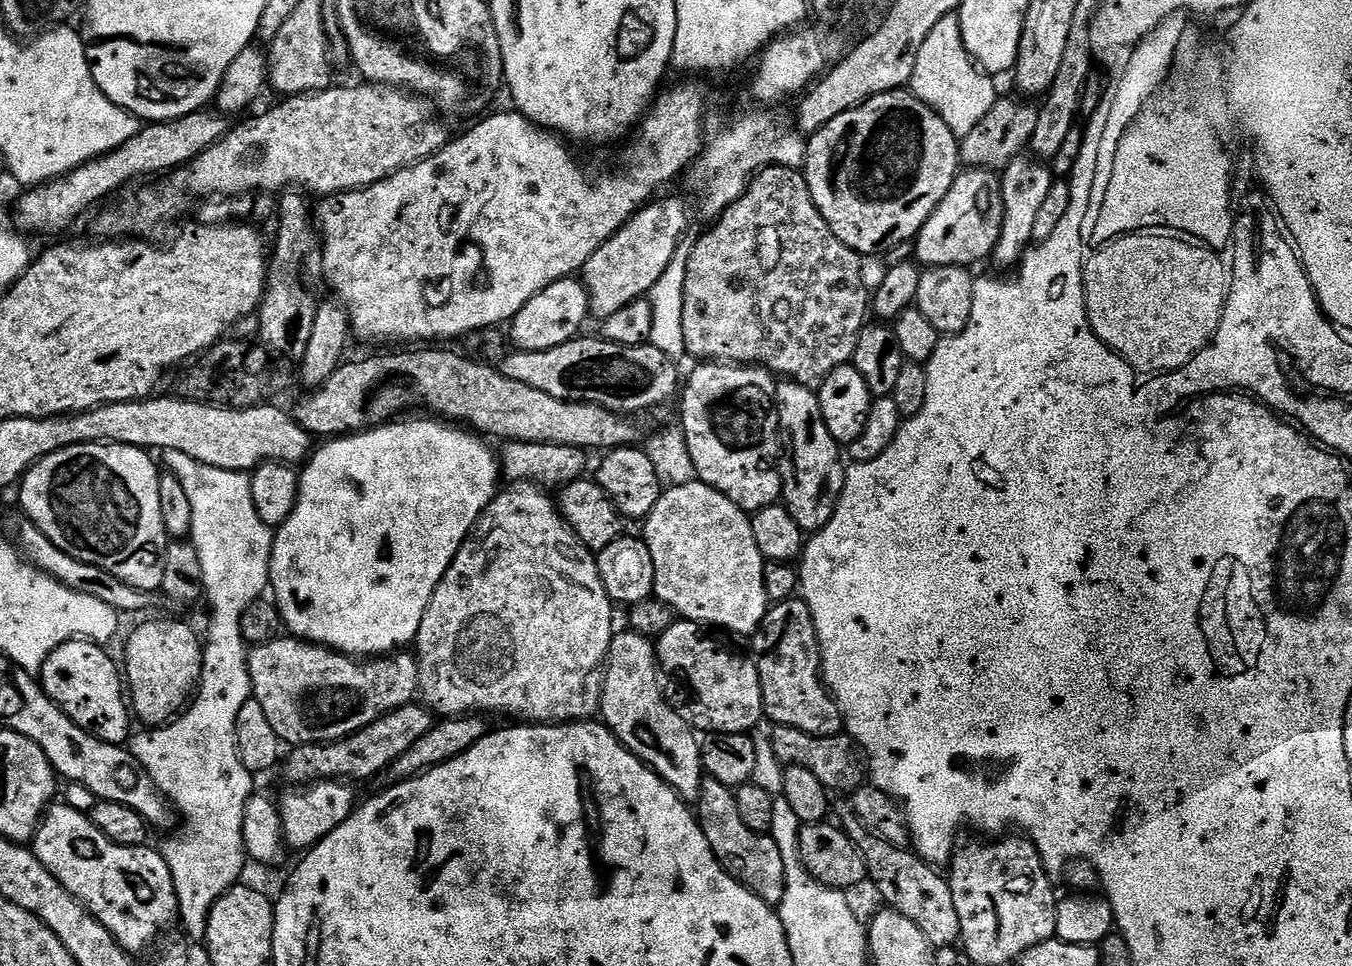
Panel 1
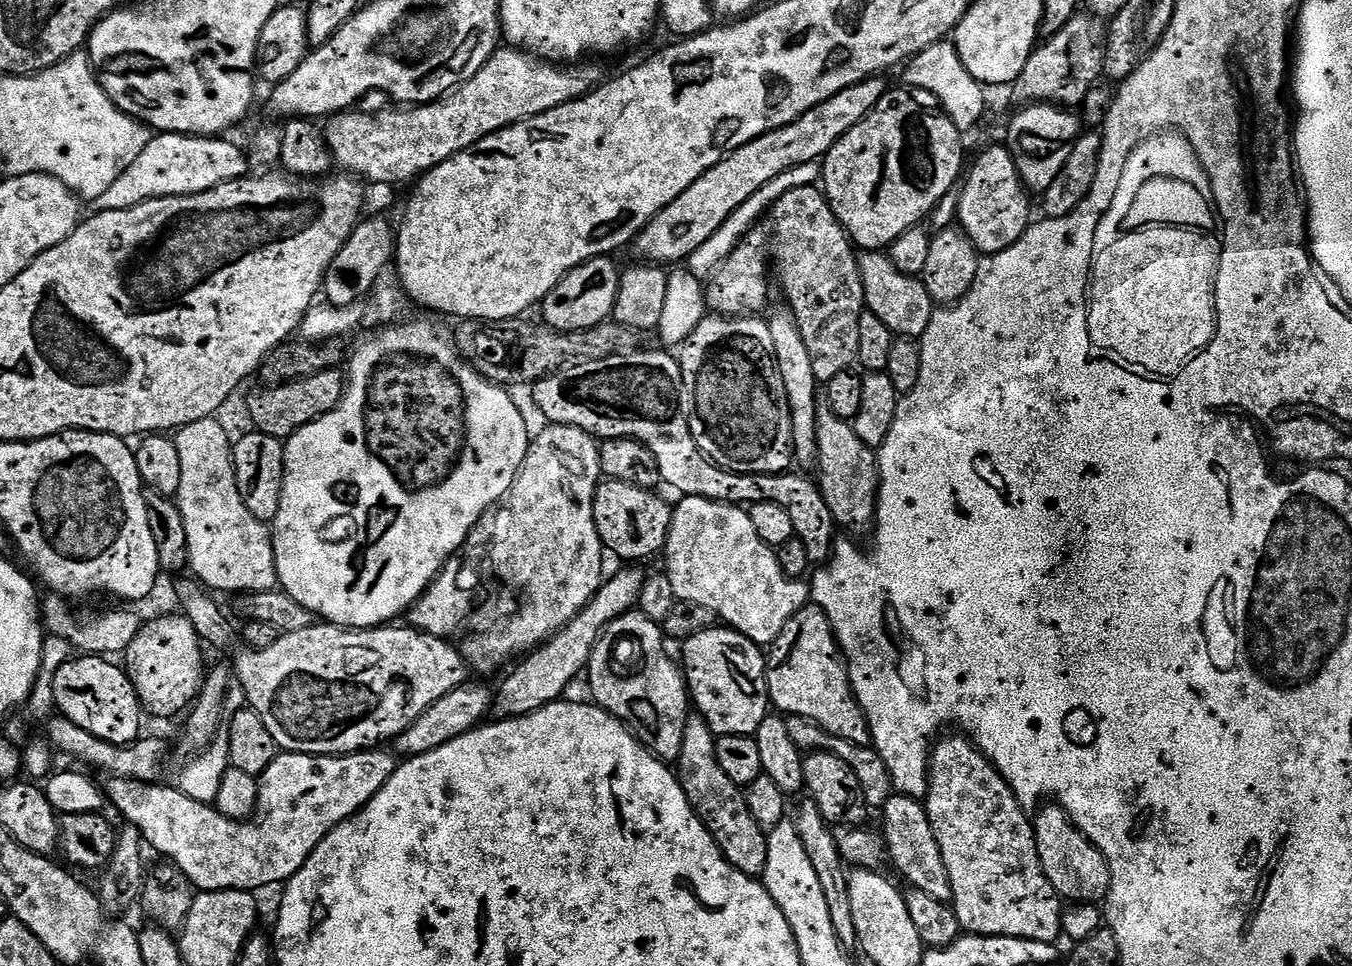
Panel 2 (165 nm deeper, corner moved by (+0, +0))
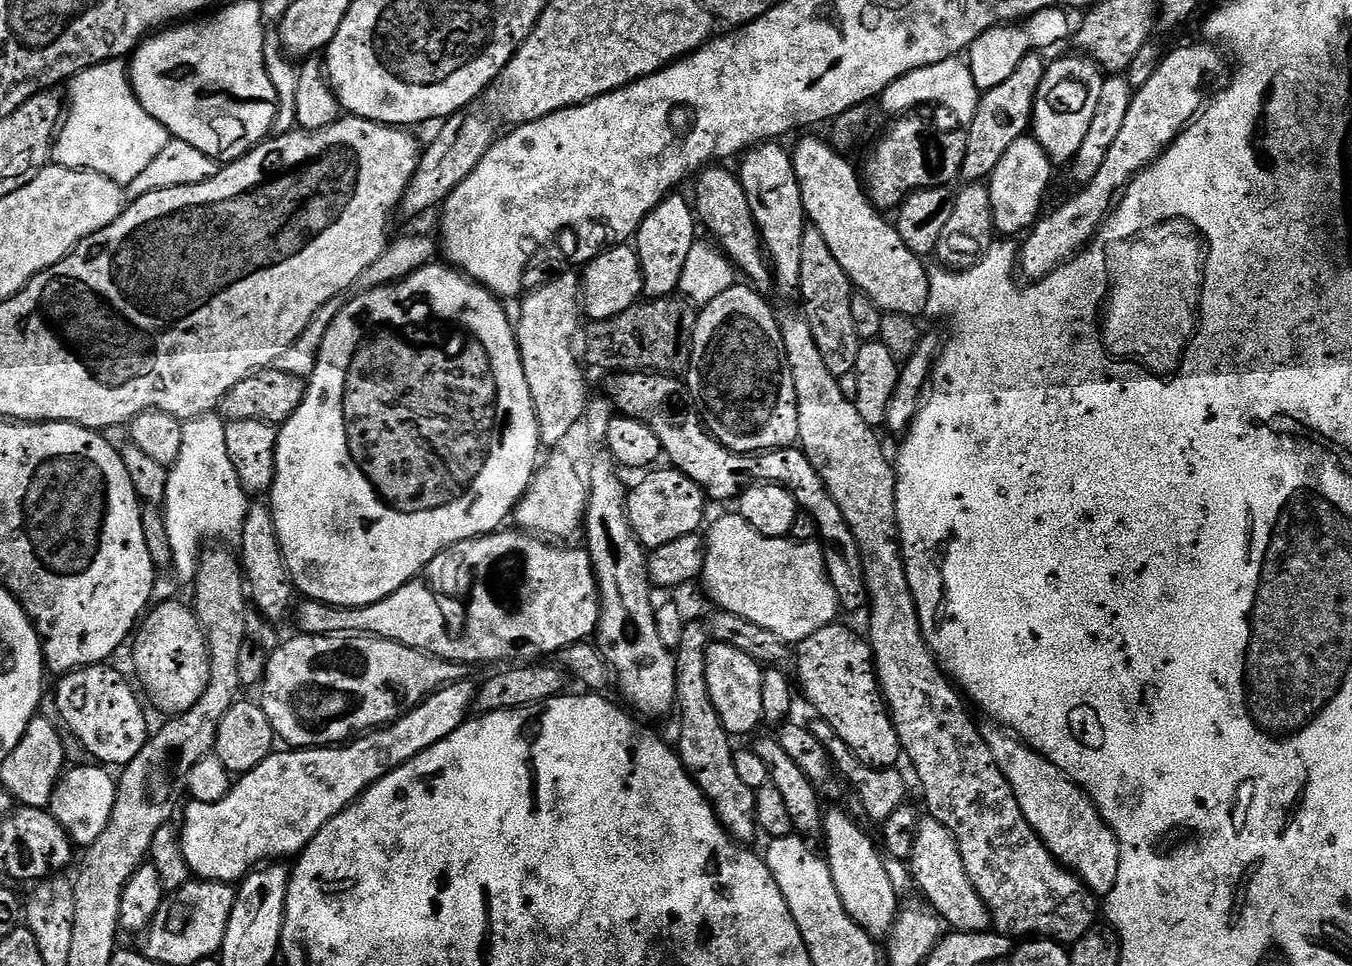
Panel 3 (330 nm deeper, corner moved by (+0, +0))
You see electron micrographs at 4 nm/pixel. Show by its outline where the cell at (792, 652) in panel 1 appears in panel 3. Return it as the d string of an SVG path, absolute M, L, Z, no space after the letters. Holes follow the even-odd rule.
M841 622L828 624L810 634L795 649L795 679L812 703L815 715L825 720L846 742L846 746L868 768L896 768L902 760L900 739L892 725L880 681L876 678L876 662L872 645L863 635L851 632Z

